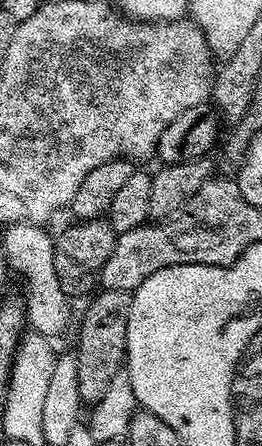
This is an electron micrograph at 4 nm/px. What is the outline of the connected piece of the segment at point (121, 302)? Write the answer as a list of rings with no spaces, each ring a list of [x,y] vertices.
[[[117,290],[100,291],[100,296],[87,308],[79,324],[79,346],[74,347],[77,358],[77,386],[80,398],[87,406],[94,406],[109,390],[113,374],[124,367],[127,359],[127,327],[132,293]]]

